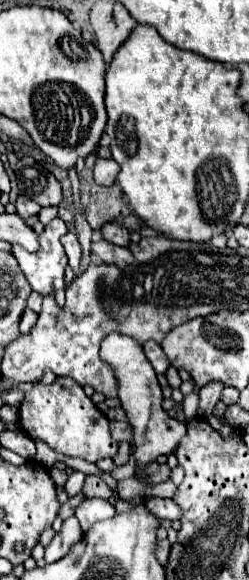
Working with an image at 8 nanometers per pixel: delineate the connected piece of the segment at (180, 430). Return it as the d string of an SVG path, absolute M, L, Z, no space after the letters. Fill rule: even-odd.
M109 333L101 341L101 361L109 363L117 377L117 397L121 401L121 407L127 415L127 423L133 429L133 439L131 439L131 449L133 457L137 463L137 471L141 473L141 481L147 483L145 467L153 463L159 455L171 455L181 441L181 437L187 433L185 423L179 423L177 419L171 419L163 409L161 409L161 387L157 381L157 375L153 373L153 367L149 365L149 359L143 353L143 347L137 345L131 337L125 337L121 333Z

